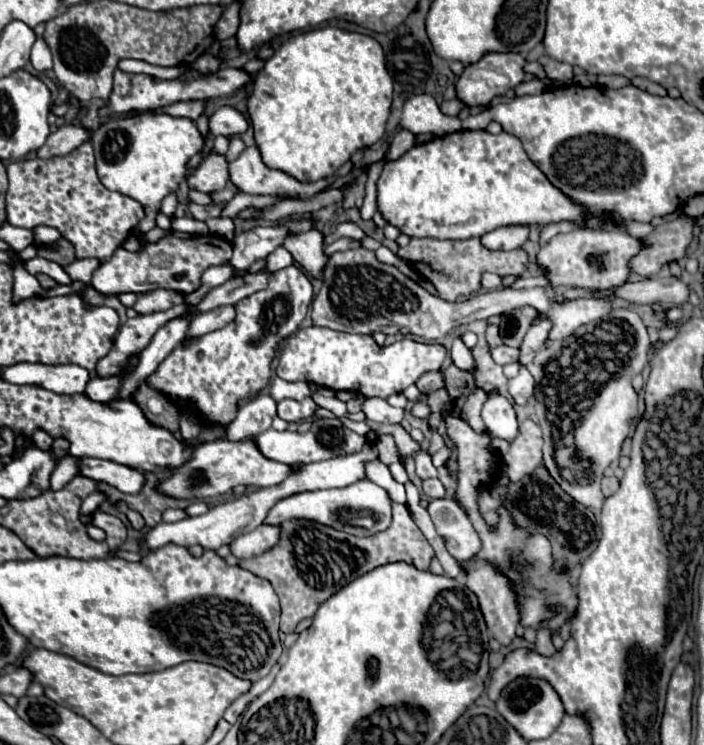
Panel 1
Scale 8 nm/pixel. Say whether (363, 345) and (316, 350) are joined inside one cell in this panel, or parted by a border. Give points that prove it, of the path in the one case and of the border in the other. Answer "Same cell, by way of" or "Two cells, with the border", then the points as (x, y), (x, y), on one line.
Same cell, by way of (347, 338), (320, 352)

